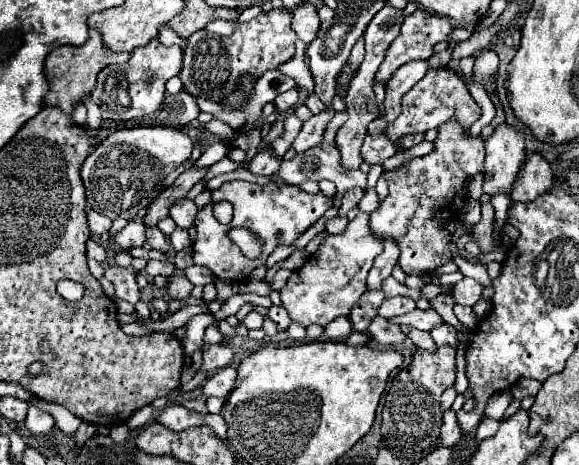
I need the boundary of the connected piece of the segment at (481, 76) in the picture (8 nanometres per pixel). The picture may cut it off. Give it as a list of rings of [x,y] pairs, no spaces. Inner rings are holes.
[[[482,50],[480,56],[476,56],[474,62],[474,76],[478,82],[486,82],[490,76],[496,76],[496,68],[498,68],[500,60],[492,50]]]

